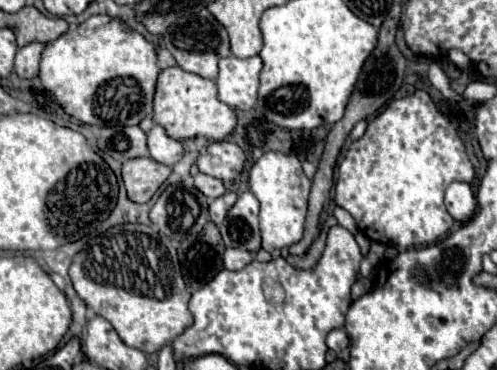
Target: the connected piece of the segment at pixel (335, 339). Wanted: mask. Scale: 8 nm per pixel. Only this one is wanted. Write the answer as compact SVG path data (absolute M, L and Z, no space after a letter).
M334 329L328 337L326 337L326 345L332 349L332 351L336 351L336 353L340 353L340 351L344 351L346 347L348 347L348 335L346 335L346 331L344 329Z

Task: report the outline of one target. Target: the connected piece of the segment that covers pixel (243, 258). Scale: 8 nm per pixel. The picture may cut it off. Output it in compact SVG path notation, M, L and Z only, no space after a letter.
M228 247L224 251L222 261L224 261L224 267L228 271L238 271L238 269L242 269L244 265L248 265L252 261L252 255L248 251L240 251L240 249L230 249Z

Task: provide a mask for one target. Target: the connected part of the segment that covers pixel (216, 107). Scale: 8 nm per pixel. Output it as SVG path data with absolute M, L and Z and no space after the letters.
M168 67L168 69L160 71L158 83L156 83L156 93L154 93L152 121L156 125L162 125L166 129L166 135L174 137L178 141L194 139L194 137L222 141L236 127L236 115L234 115L232 107L218 101L218 97L216 97L216 83L210 79L204 79L200 75L182 71L180 67Z

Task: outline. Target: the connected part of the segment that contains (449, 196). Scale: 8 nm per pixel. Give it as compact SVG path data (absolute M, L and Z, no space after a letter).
M454 181L448 185L446 195L444 195L444 203L448 213L456 219L456 221L466 221L470 219L470 215L474 213L476 207L476 197L472 193L472 187L468 183L460 183Z

